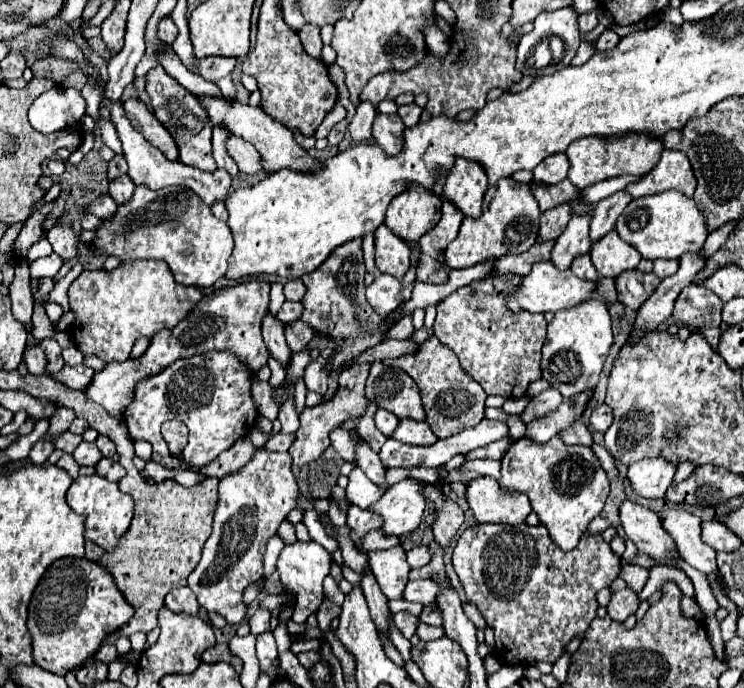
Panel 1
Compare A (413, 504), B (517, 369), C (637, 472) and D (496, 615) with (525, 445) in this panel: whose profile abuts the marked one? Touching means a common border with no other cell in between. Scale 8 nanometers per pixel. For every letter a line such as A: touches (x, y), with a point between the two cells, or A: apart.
A: apart
B: apart
C: apart
D: touches (555, 543)

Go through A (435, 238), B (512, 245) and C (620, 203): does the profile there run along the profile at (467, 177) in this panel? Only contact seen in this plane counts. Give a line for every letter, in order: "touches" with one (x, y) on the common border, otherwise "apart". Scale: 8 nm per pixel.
A: touches (454, 205)
B: touches (481, 206)
C: apart

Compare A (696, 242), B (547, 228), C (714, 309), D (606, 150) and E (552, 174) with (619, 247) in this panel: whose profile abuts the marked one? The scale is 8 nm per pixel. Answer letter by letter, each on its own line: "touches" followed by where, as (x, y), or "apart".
A: touches (628, 243)
B: apart
C: apart
D: apart
E: apart

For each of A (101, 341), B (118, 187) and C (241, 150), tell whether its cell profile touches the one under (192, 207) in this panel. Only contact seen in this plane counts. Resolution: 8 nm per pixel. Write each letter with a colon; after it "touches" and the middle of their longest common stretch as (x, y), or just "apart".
A: touches (169, 269)
B: touches (129, 198)
C: apart

